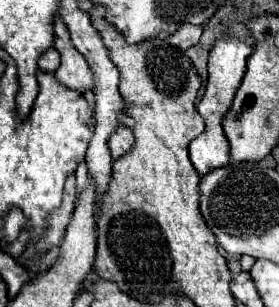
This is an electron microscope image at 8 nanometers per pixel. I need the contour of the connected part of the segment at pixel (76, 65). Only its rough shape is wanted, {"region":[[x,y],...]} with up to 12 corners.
{"region":[[60,16],[54,18],[54,48],[62,56],[56,80],[84,94],[94,90],[94,72],[72,46]]}

